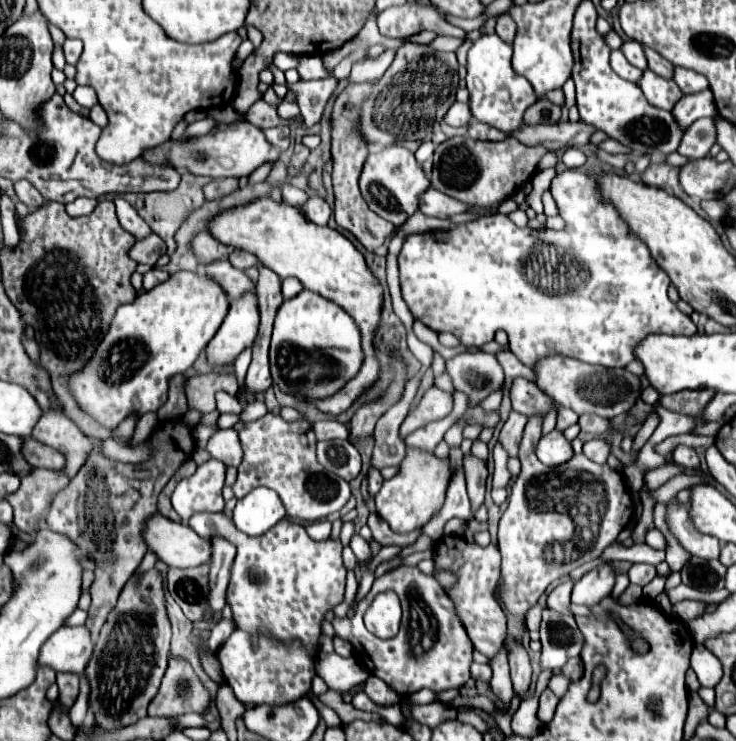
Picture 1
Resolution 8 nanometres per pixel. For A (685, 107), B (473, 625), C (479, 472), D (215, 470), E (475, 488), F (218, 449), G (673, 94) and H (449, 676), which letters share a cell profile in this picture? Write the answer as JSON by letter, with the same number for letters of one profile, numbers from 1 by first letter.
{"A":1,"B":2,"C":3,"D":4,"E":3,"F":5,"G":6,"H":7}

